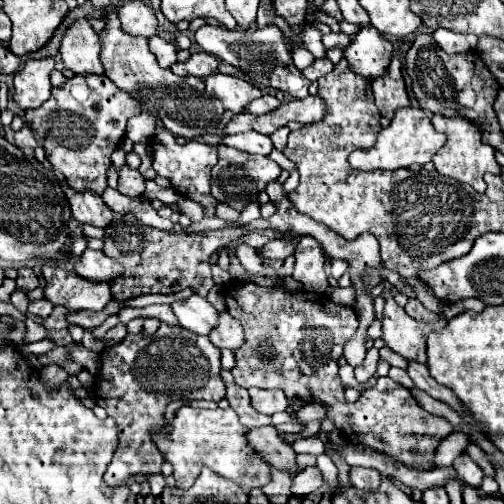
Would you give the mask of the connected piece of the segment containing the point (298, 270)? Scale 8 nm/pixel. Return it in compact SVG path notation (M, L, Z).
M302 236L294 252L294 280L298 280L304 290L324 294L328 288L328 278L324 274L324 252L312 236Z

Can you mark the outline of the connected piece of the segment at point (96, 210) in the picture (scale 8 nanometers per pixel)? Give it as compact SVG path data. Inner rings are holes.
M62 182L60 188L64 188L64 194L68 196L72 216L78 222L104 228L114 220L112 210L104 204L102 196L96 196L96 192L76 192L74 188L68 186L68 182Z

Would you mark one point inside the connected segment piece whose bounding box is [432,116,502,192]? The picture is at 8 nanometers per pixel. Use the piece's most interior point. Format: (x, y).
(464, 157)

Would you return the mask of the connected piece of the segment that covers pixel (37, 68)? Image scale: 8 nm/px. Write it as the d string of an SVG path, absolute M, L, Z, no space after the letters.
M54 56L28 60L20 72L14 74L14 100L22 110L38 108L52 92L50 72L56 66Z

